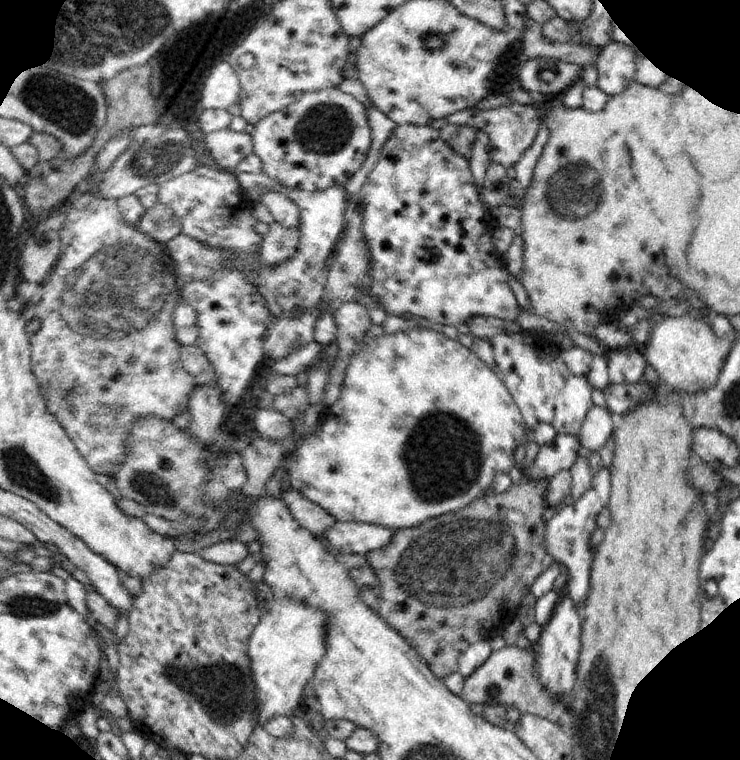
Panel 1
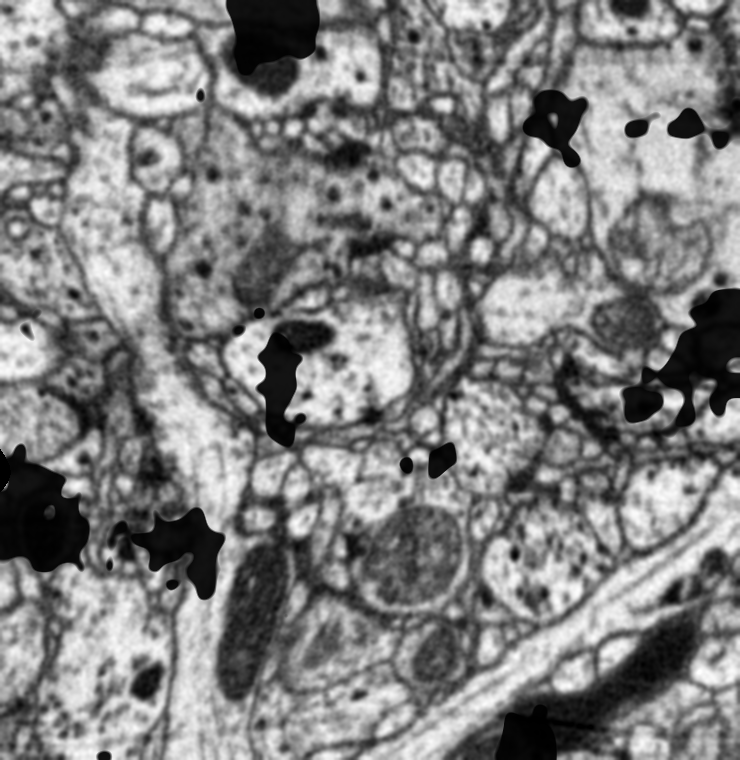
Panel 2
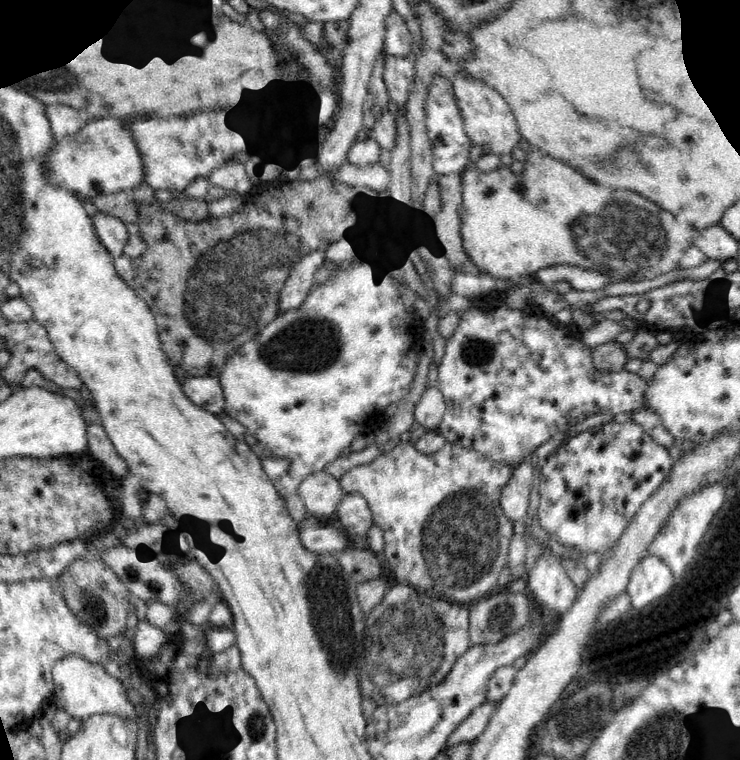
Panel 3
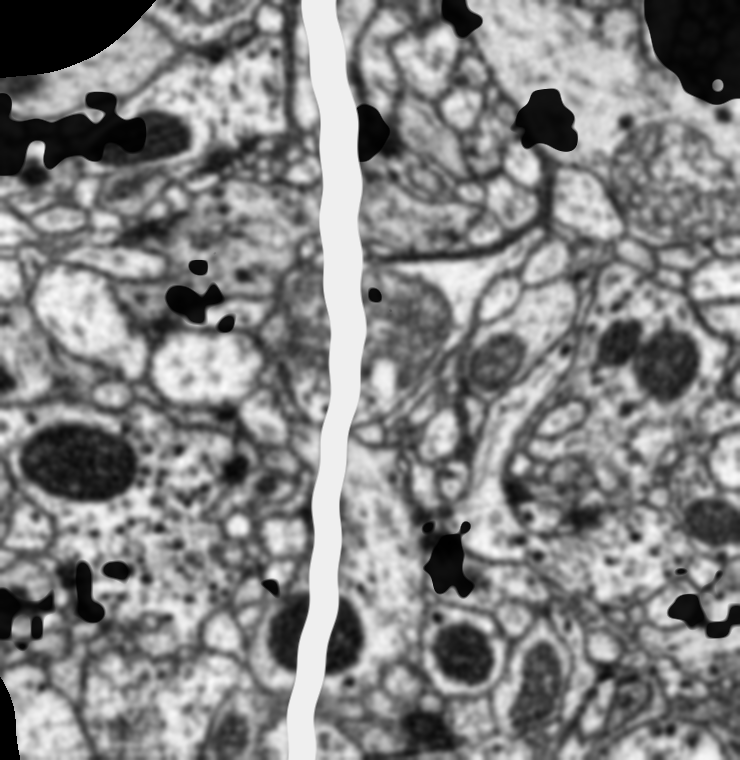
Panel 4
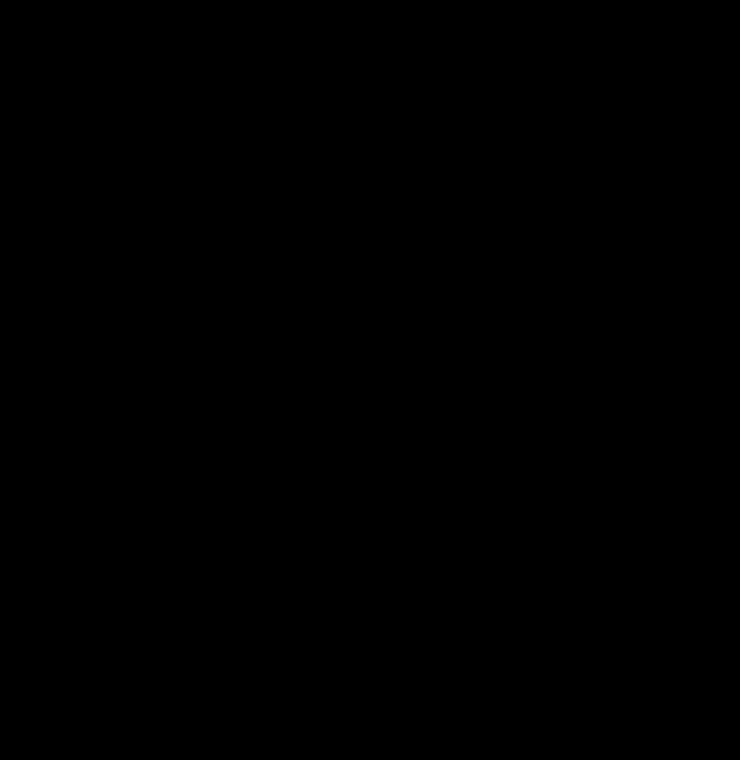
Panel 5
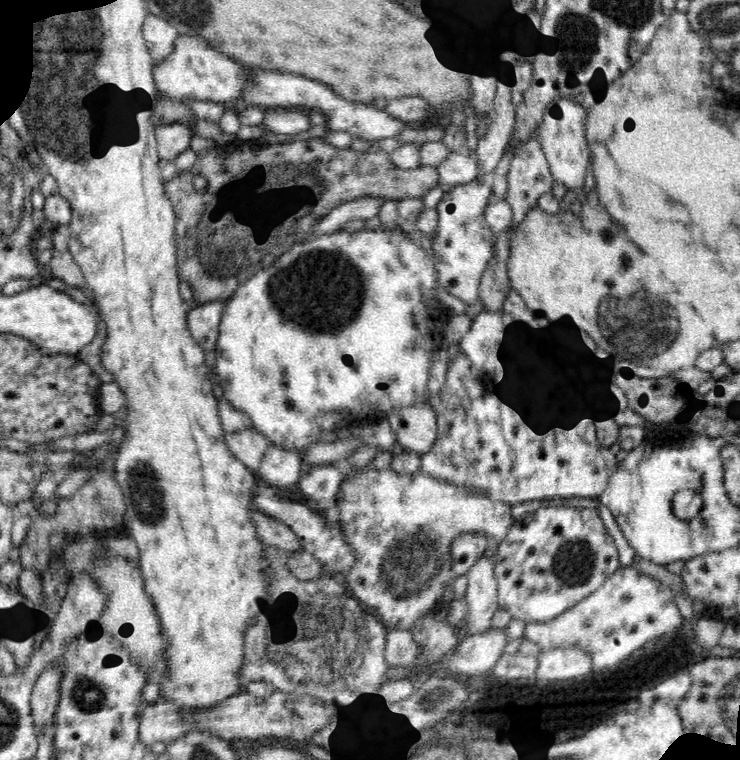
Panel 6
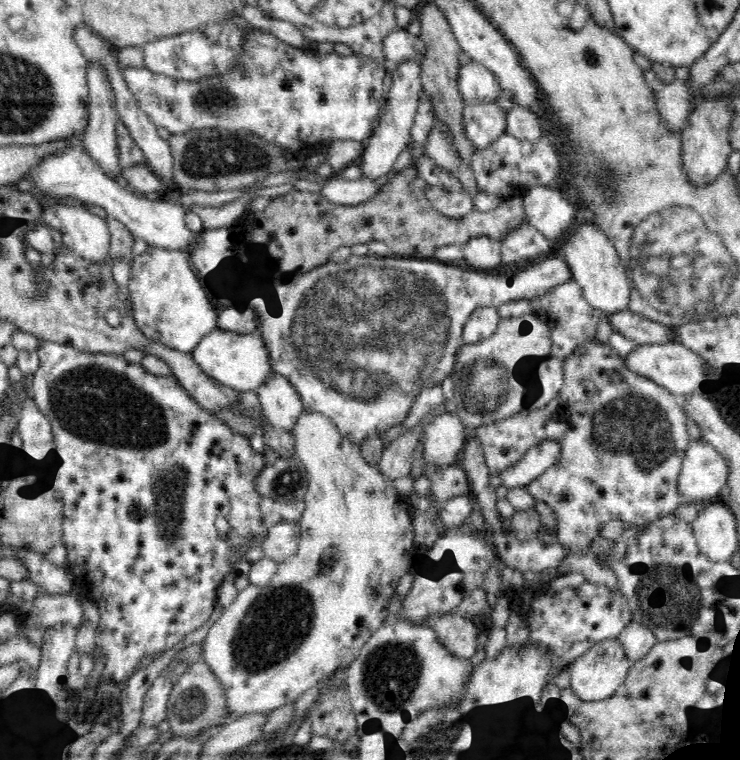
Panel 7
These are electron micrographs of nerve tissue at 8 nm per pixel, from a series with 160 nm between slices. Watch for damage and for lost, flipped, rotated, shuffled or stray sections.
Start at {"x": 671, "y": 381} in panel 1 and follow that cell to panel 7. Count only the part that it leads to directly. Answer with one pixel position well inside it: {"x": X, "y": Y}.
{"x": 593, "y": 258}

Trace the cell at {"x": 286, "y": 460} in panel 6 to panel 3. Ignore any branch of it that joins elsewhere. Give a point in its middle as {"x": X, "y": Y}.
{"x": 320, "y": 492}

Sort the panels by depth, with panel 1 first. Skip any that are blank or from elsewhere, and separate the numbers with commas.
1, 6, 3, 2, 4, 7

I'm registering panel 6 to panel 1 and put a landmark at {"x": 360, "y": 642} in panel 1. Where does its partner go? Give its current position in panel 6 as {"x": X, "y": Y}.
{"x": 139, "y": 251}

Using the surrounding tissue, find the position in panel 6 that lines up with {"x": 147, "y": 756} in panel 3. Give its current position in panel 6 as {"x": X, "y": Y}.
{"x": 15, "y": 671}

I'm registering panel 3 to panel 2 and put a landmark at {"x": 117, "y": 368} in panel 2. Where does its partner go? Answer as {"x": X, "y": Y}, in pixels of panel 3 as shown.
{"x": 109, "y": 432}

